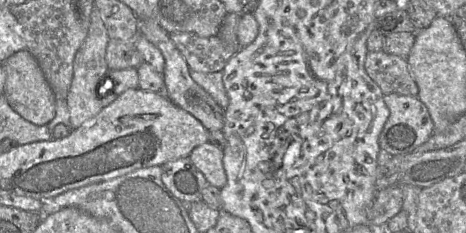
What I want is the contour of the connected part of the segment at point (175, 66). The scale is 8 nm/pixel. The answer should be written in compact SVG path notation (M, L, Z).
M147 19L139 21L139 34L142 34L149 42L158 48L165 59L163 76L165 95L167 98L199 120L208 131L222 131L226 109L221 108L212 96L192 79L190 75L191 70L185 58L171 40L169 33L155 20Z

